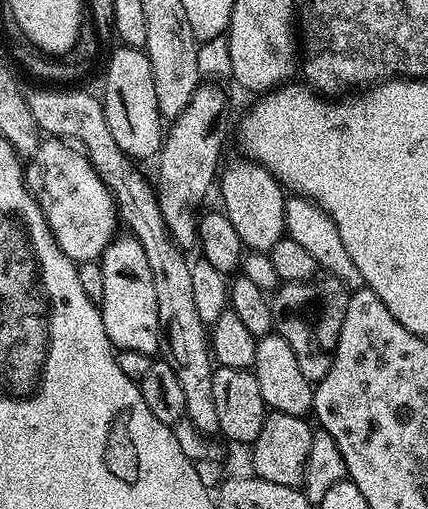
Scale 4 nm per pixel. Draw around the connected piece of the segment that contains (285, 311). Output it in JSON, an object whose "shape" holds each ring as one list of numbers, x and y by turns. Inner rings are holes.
{"shape":[[319,277,309,283,283,283,274,292,274,330,289,341,289,349,297,356,297,366,312,385,321,382,333,365,337,341,341,337,341,321,345,321,348,305,346,285,330,277]]}

